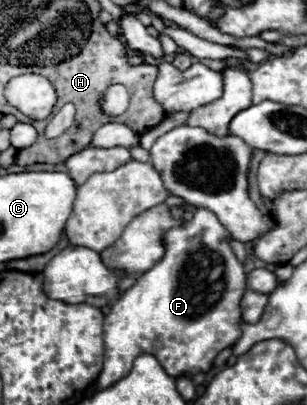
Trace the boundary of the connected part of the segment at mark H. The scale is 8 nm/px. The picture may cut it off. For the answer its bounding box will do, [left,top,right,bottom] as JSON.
[16,23,166,165]

